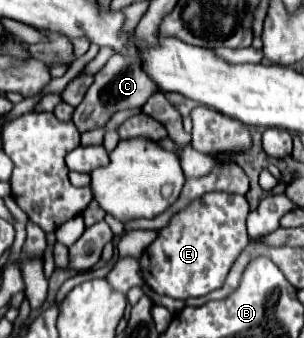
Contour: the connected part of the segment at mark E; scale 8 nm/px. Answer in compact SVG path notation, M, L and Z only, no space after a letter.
M212 191L194 199L178 211L166 227L158 231L158 237L148 245L140 259L144 283L158 295L186 301L188 297L202 297L218 289L232 263L248 245L246 215L248 201L242 195L230 195Z

